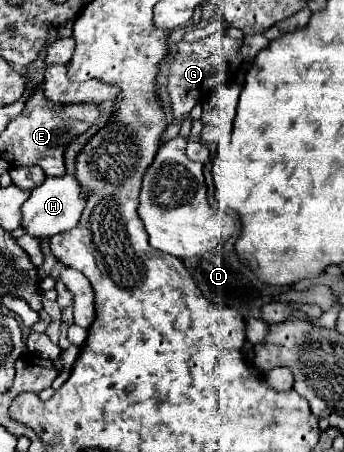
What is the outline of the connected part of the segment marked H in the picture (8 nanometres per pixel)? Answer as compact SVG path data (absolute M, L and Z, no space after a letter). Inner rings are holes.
M64 174L60 178L46 178L46 182L34 188L30 192L30 198L22 204L22 228L26 230L26 234L38 240L68 232L78 224L80 214L84 210L84 202L86 198L82 198L82 188L72 174Z

